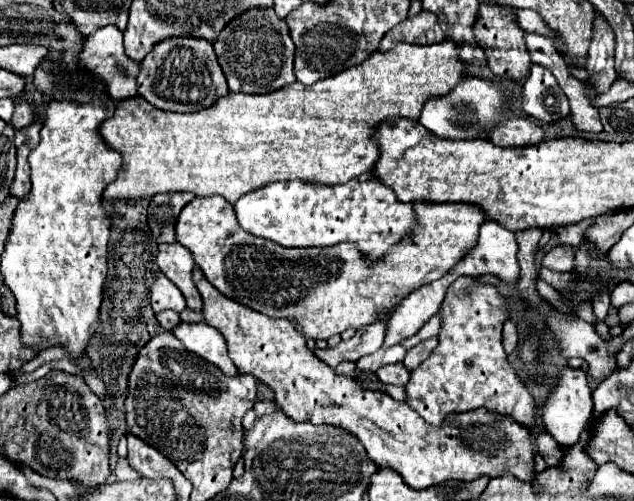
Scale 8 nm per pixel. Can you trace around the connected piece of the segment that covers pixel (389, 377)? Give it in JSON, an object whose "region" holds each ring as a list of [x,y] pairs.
{"region":[[[393,363],[393,365],[385,365],[377,371],[377,379],[383,385],[407,385],[409,379],[409,371],[401,365],[401,363]]]}

